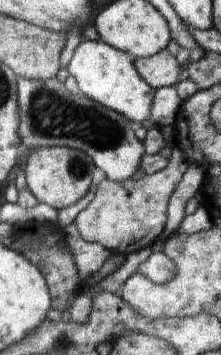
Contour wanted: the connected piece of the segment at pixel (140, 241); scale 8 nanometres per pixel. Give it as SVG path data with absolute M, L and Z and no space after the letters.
M173 147L168 166L156 174L122 182L102 179L96 188L94 199L75 218L80 236L86 242L102 244L112 254L126 256L151 246L164 230L168 201L188 166L186 155L178 147Z

